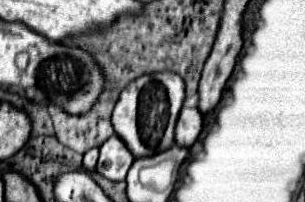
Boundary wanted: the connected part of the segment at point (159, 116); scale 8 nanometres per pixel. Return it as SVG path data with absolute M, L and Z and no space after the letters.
M163 69L155 73L145 73L135 81L131 81L121 91L111 117L115 133L121 135L121 139L135 157L147 157L165 151L175 143L173 131L183 99L185 99L185 83L175 71Z

